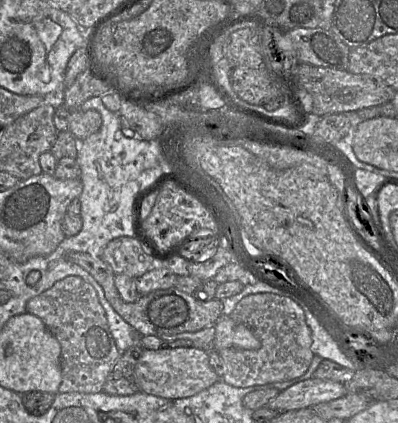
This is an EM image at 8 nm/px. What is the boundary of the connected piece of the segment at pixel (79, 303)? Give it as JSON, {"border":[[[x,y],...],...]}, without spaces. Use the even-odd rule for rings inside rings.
{"border":[[[67,276],[26,304],[26,312],[40,318],[61,346],[61,384],[58,393],[99,393],[119,359],[118,350],[96,290],[78,276]]]}

